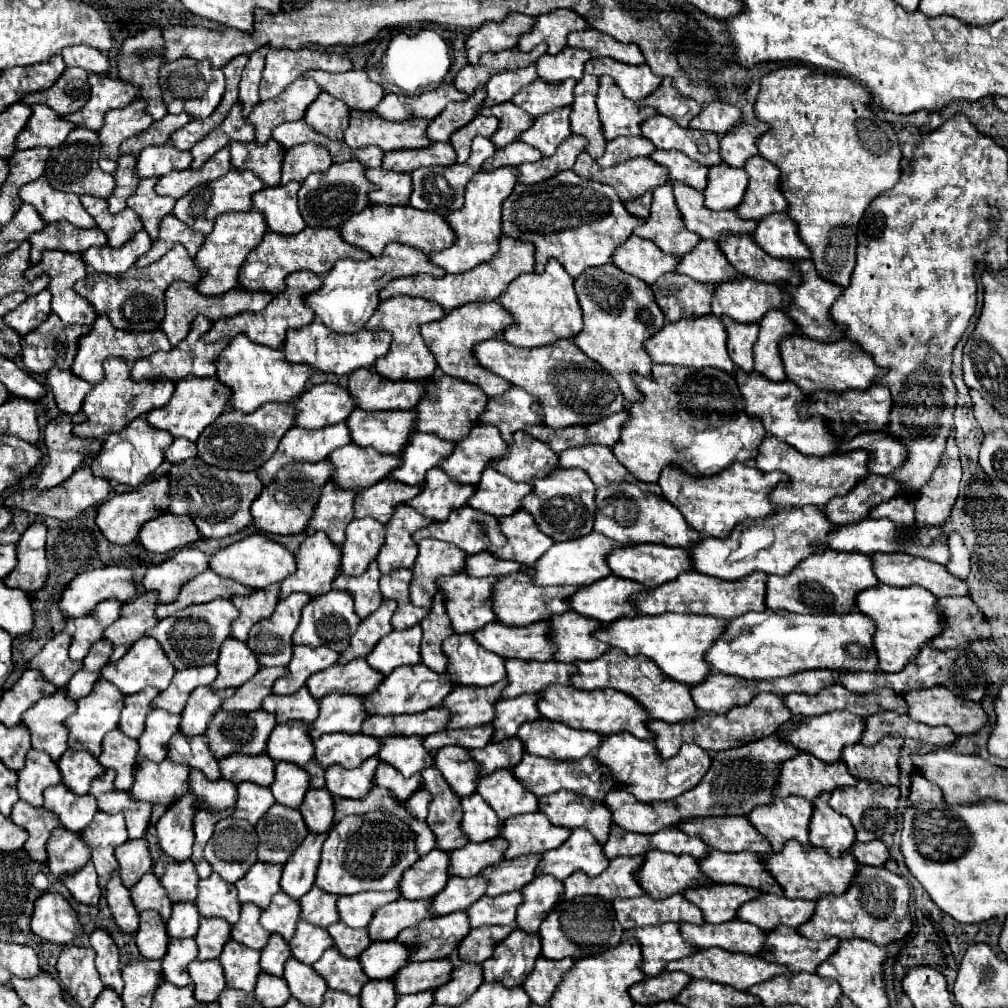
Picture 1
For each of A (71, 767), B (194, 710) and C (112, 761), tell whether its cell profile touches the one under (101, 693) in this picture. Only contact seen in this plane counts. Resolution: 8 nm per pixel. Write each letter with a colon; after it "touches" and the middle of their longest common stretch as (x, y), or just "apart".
A: touches (84, 750)
B: apart
C: touches (102, 741)

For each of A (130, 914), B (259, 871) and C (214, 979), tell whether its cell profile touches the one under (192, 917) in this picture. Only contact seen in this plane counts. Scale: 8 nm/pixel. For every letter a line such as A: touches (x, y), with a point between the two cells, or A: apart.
A: apart
B: apart
C: apart

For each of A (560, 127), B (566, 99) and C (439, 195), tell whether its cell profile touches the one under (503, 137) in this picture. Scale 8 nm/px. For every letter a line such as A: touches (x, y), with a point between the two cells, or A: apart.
A: touches (527, 128)
B: touches (523, 109)
C: touches (493, 143)

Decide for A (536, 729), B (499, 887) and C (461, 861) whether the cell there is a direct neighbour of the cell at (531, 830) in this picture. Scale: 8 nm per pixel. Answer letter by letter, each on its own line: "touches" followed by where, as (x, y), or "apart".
A: apart
B: touches (523, 855)
C: touches (506, 842)

